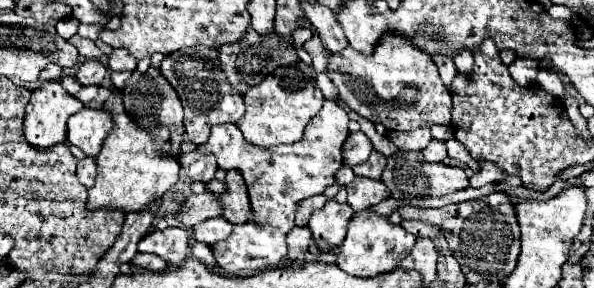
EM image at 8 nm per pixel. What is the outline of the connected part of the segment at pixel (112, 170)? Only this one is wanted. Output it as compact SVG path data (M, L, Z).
M112 95L104 101L104 109L114 115L114 129L106 137L98 161L98 177L96 185L88 189L86 213L94 213L98 209L120 209L128 211L142 211L156 203L176 181L180 173L180 165L174 157L164 157L160 149L170 141L170 133L166 127L144 131L136 127L124 111L122 99Z

